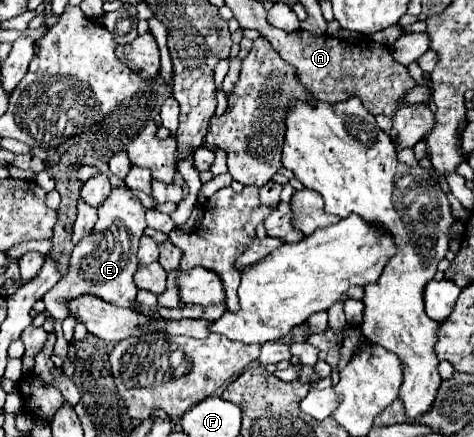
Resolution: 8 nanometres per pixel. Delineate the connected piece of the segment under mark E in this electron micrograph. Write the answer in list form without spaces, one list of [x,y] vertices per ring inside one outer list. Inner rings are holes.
[[[118,186],[118,188],[112,188],[112,194],[100,204],[98,208],[98,222],[96,226],[92,228],[92,232],[88,236],[84,236],[76,246],[74,246],[74,252],[72,252],[72,258],[70,258],[70,270],[68,274],[52,288],[54,294],[58,296],[64,296],[64,298],[76,298],[76,296],[82,296],[82,294],[94,294],[110,304],[116,304],[116,306],[130,306],[134,308],[134,300],[136,300],[136,284],[132,282],[132,274],[136,272],[138,268],[138,258],[136,258],[136,250],[138,250],[138,240],[142,238],[144,234],[144,228],[146,228],[146,220],[144,220],[144,212],[146,208],[142,206],[142,202],[124,186]]]

